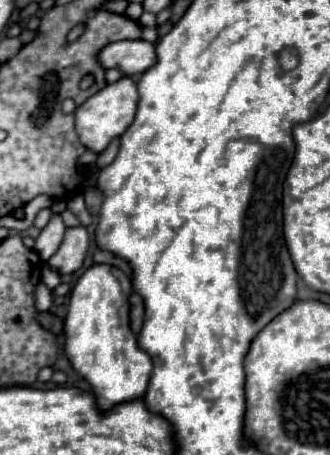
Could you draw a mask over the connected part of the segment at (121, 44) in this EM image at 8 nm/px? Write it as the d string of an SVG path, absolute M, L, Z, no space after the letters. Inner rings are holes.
M119 40L99 50L97 62L103 68L117 68L125 76L141 74L155 64L155 46L145 40Z

